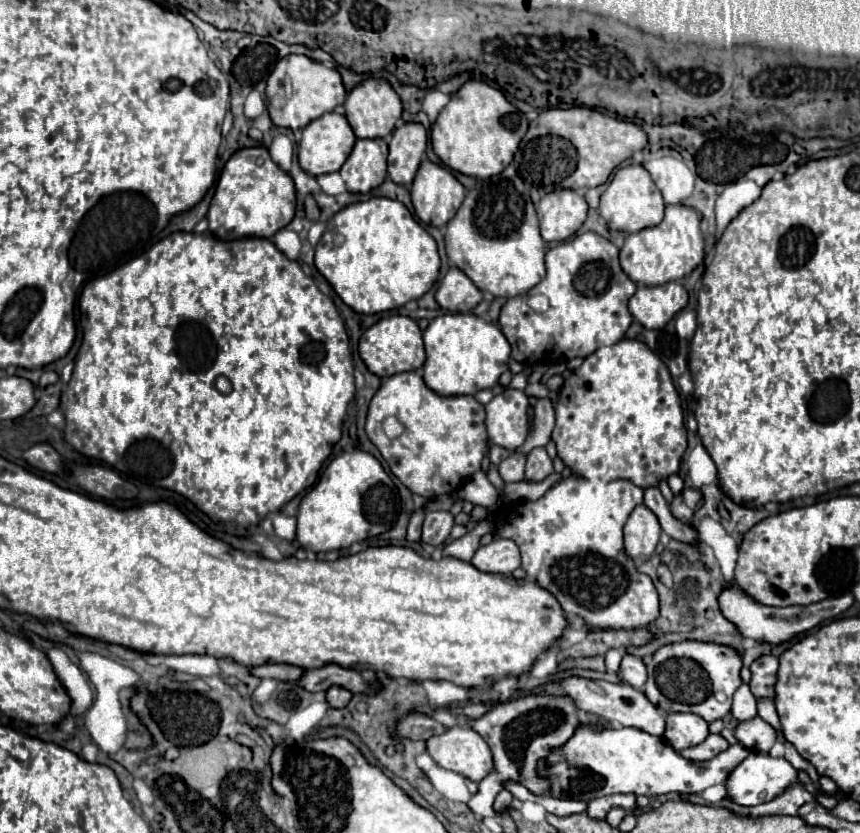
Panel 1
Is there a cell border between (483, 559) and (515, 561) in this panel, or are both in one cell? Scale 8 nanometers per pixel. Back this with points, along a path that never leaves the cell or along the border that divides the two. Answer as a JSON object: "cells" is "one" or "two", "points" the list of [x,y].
{"cells":"one","points":[[496,565]]}

